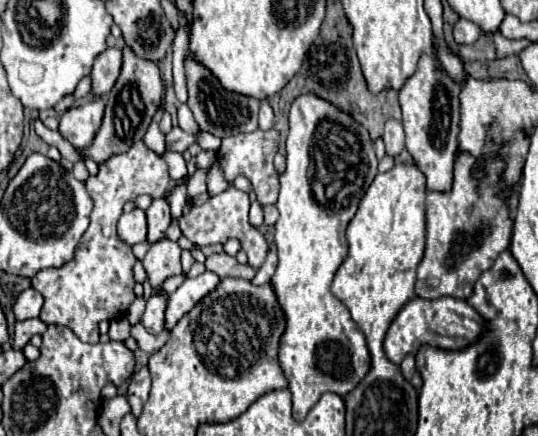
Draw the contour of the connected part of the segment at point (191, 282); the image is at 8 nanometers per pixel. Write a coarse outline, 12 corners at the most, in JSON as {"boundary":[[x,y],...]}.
{"boundary":[[205,271],[169,295],[169,329],[189,313],[221,277]]}

